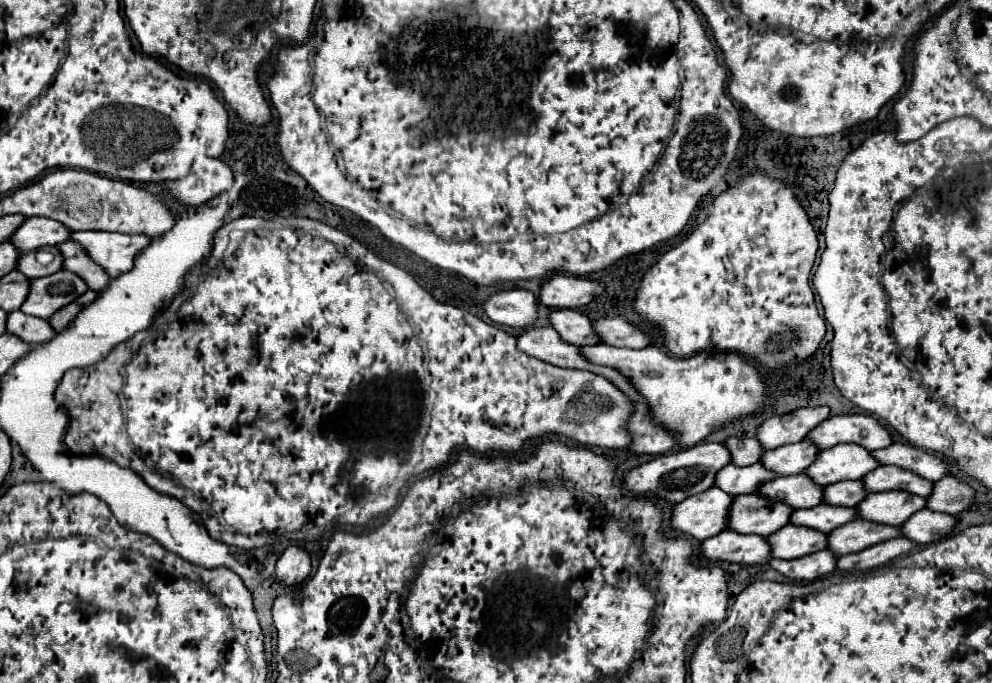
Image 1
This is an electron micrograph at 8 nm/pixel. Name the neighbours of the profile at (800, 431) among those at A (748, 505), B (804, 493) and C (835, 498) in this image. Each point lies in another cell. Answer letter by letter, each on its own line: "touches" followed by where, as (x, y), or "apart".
A: apart
B: apart
C: apart

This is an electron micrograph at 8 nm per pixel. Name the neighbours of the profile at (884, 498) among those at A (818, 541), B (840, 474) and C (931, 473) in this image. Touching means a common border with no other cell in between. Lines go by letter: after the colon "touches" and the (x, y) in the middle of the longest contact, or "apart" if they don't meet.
A: apart
B: apart
C: apart

